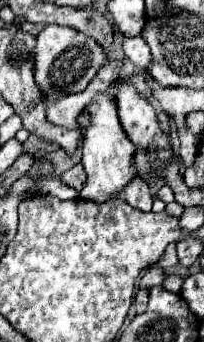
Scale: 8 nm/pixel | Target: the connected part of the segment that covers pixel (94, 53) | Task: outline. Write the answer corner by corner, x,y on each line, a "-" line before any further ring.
47,25
39,33
35,47
35,79
39,89
45,93
45,101
51,103
67,95
81,93
107,63
107,59
109,55
93,37
87,37
85,33
79,33
71,27

